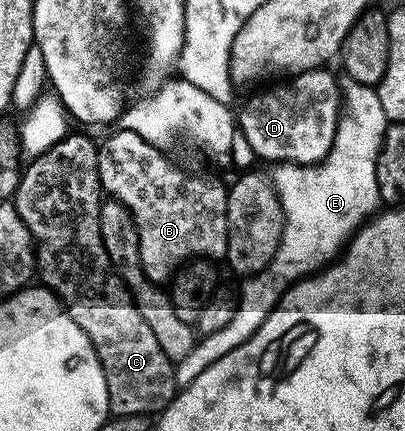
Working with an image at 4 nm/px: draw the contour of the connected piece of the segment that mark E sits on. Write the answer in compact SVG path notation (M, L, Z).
M348 83L342 89L342 116L340 126L336 129L334 143L330 151L316 165L289 165L280 163L271 170L272 186L276 189L278 199L282 203L284 212L284 230L278 251L274 259L268 264L267 269L261 273L249 276L248 281L238 289L238 300L234 319L222 327L222 331L205 333L196 342L196 346L186 355L186 359L175 362L176 383L183 387L194 383L210 363L222 359L234 347L246 343L262 327L262 323L272 314L280 297L288 290L289 285L294 285L306 277L313 276L321 269L333 264L339 258L345 244L352 239L353 233L369 220L381 208L380 192L378 191L378 175L376 174L376 157L380 154L380 144L384 142L384 133L389 127L386 111L382 111L382 103L378 99L375 88L371 85L358 85Z

